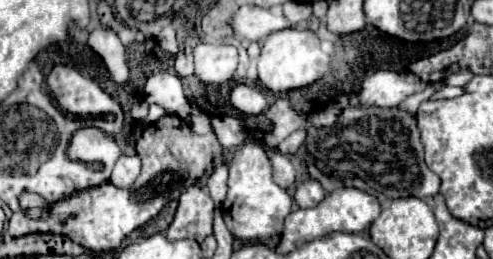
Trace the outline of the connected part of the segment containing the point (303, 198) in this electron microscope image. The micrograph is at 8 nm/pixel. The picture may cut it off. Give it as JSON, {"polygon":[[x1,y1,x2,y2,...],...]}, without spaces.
{"polygon":[[305,181,305,183,297,185,293,199,299,209,309,209,309,207,317,207,325,199,325,195,327,193,323,191,323,187,317,181]]}

